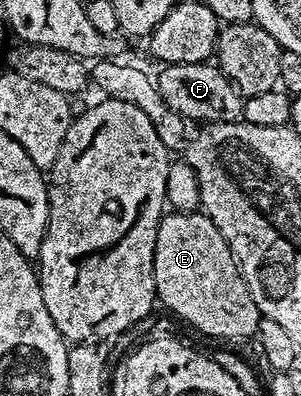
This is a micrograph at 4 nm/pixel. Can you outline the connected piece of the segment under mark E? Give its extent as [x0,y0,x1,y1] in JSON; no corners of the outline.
[152,211,262,340]

